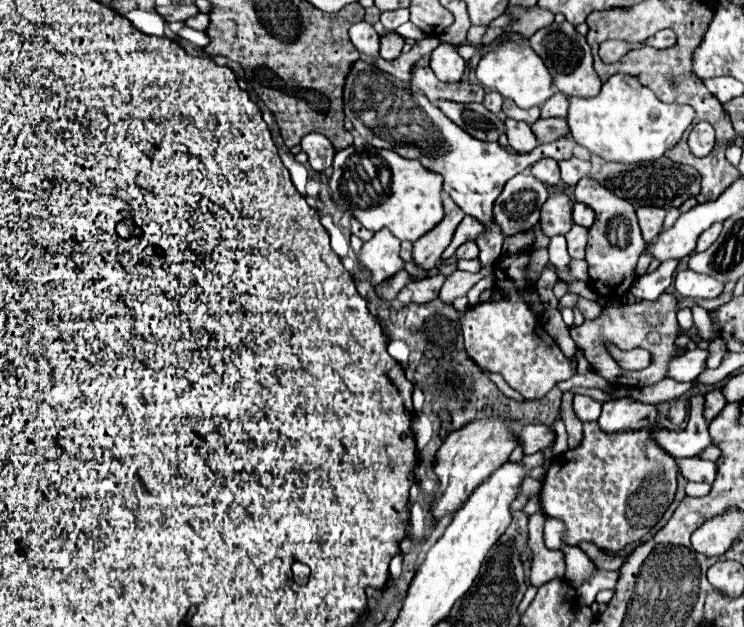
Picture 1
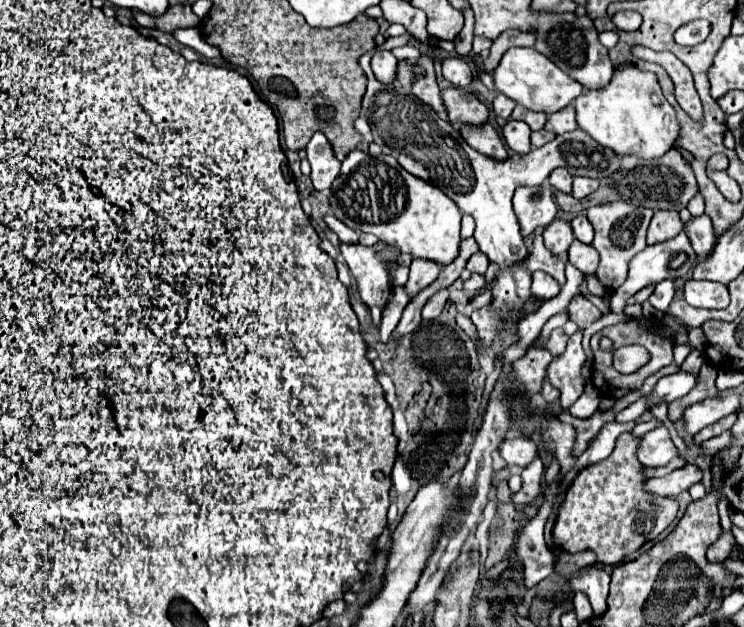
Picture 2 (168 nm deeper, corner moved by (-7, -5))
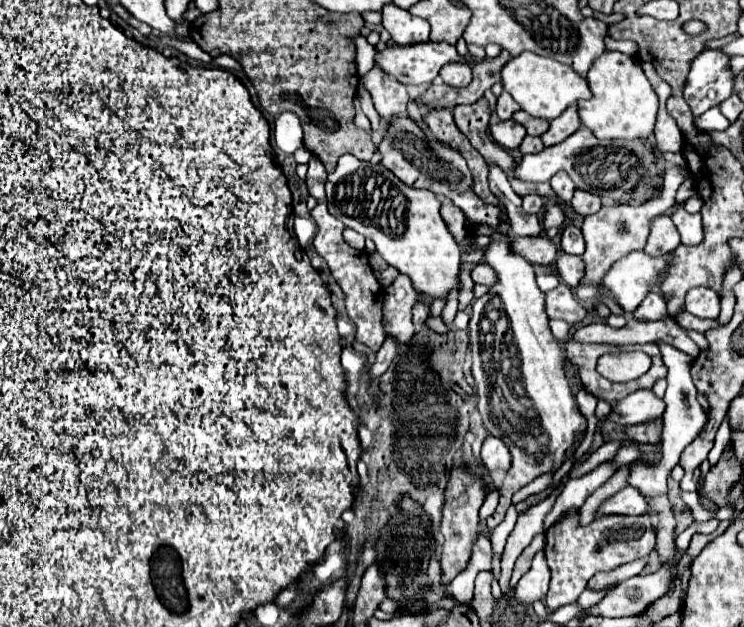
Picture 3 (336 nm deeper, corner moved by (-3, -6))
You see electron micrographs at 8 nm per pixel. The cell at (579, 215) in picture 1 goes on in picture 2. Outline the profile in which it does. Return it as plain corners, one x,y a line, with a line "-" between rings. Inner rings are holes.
583,214
575,216
571,220
571,228
573,228
573,234
575,234
575,238
579,242
591,244
591,240
593,240
593,226
587,222
587,216
583,216

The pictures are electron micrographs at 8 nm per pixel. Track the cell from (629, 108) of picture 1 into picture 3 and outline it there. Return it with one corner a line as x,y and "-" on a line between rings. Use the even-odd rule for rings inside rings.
605,51
593,63
587,83
591,89
591,99
579,101
579,117
597,139
653,139
659,97
635,57
617,51

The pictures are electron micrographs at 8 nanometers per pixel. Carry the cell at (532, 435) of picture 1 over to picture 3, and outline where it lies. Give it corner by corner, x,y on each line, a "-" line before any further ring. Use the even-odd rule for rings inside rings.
493,435
485,439
483,449
481,449
481,459
487,471
495,471
495,469
507,471
511,467
511,453
507,445
499,437
493,437

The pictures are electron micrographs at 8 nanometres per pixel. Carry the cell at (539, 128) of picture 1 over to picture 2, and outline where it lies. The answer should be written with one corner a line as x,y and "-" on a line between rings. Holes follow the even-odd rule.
539,130
539,132
531,132
531,146
545,146
547,142
551,142
555,138
553,132
547,130

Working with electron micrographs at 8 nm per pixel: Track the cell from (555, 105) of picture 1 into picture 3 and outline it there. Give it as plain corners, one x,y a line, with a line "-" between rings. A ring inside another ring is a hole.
571,105
567,107
557,119
551,121
551,127
549,131
545,131
541,135
543,143
549,147
549,145
555,145
563,139
567,139
571,133
575,133
577,129
581,127
581,121
579,121
579,115
577,115
577,105

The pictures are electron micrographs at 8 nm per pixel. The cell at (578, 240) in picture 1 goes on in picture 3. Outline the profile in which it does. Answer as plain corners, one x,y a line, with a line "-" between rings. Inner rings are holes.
565,251
559,253
555,267
559,271
559,277
571,287
577,287
579,279
585,275
583,259
579,255
571,255
571,253
565,253

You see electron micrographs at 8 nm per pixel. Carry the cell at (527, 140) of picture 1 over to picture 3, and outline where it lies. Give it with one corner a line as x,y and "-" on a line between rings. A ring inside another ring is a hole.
509,119
509,121
499,121
499,123
491,125
491,135
503,149
515,151
515,149
519,149
519,145
525,137
525,129
523,129
523,125

